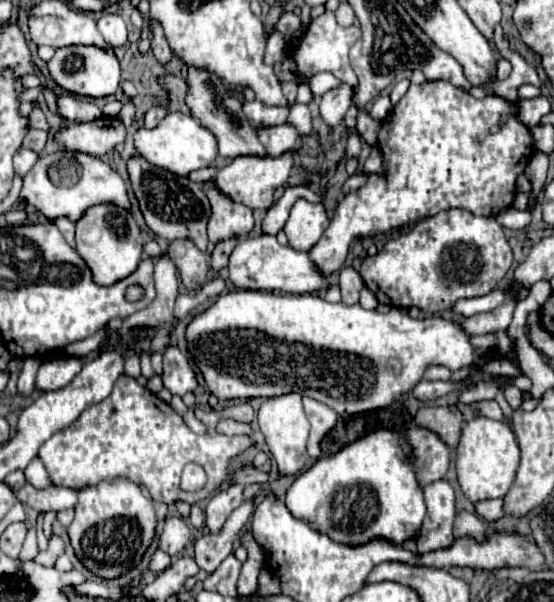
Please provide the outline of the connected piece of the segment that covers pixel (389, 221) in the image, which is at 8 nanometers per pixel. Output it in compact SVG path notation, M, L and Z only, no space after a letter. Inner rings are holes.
M424 81L420 85L412 83L406 95L382 119L382 127L378 131L378 149L384 157L384 173L366 173L366 183L340 201L322 239L310 249L310 257L314 257L314 263L326 275L342 267L348 255L348 247L356 237L374 237L376 233L432 217L438 211L452 207L468 209L470 213L484 217L500 215L502 211L512 207L516 195L516 179L520 173L524 173L524 167L534 155L532 133L518 119L516 103L510 103L498 95L488 95L480 101L448 81ZM494 125L500 125L498 133L490 133Z

